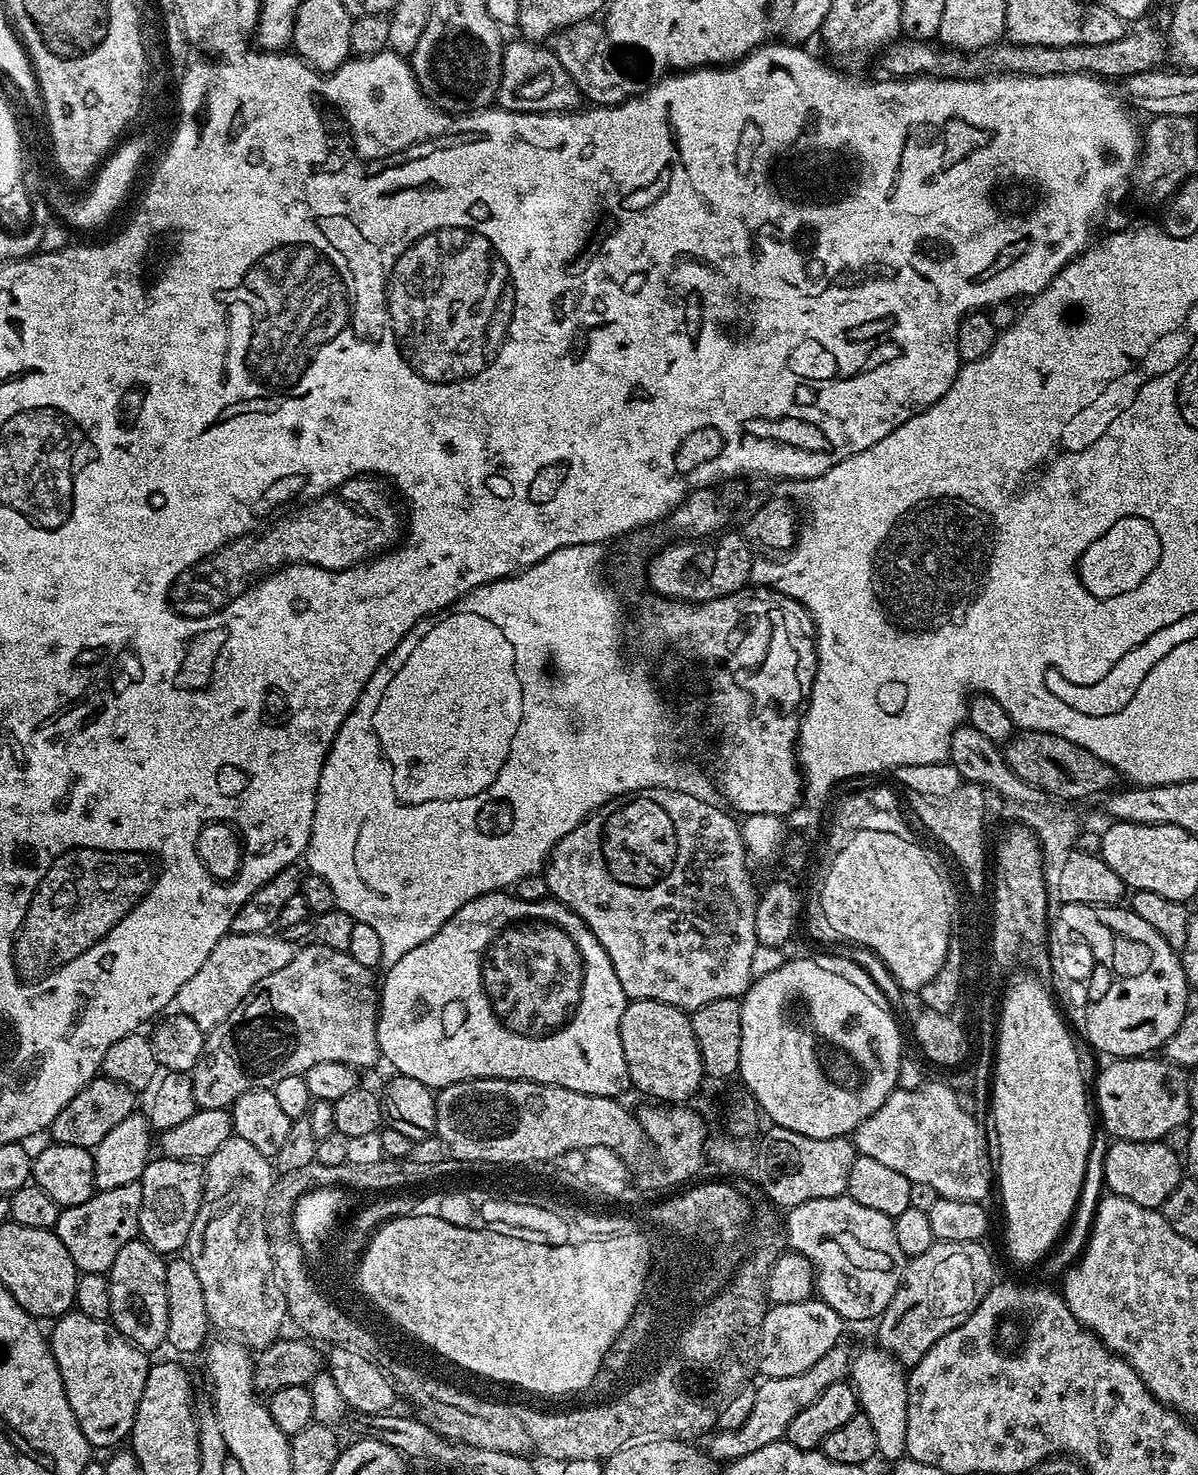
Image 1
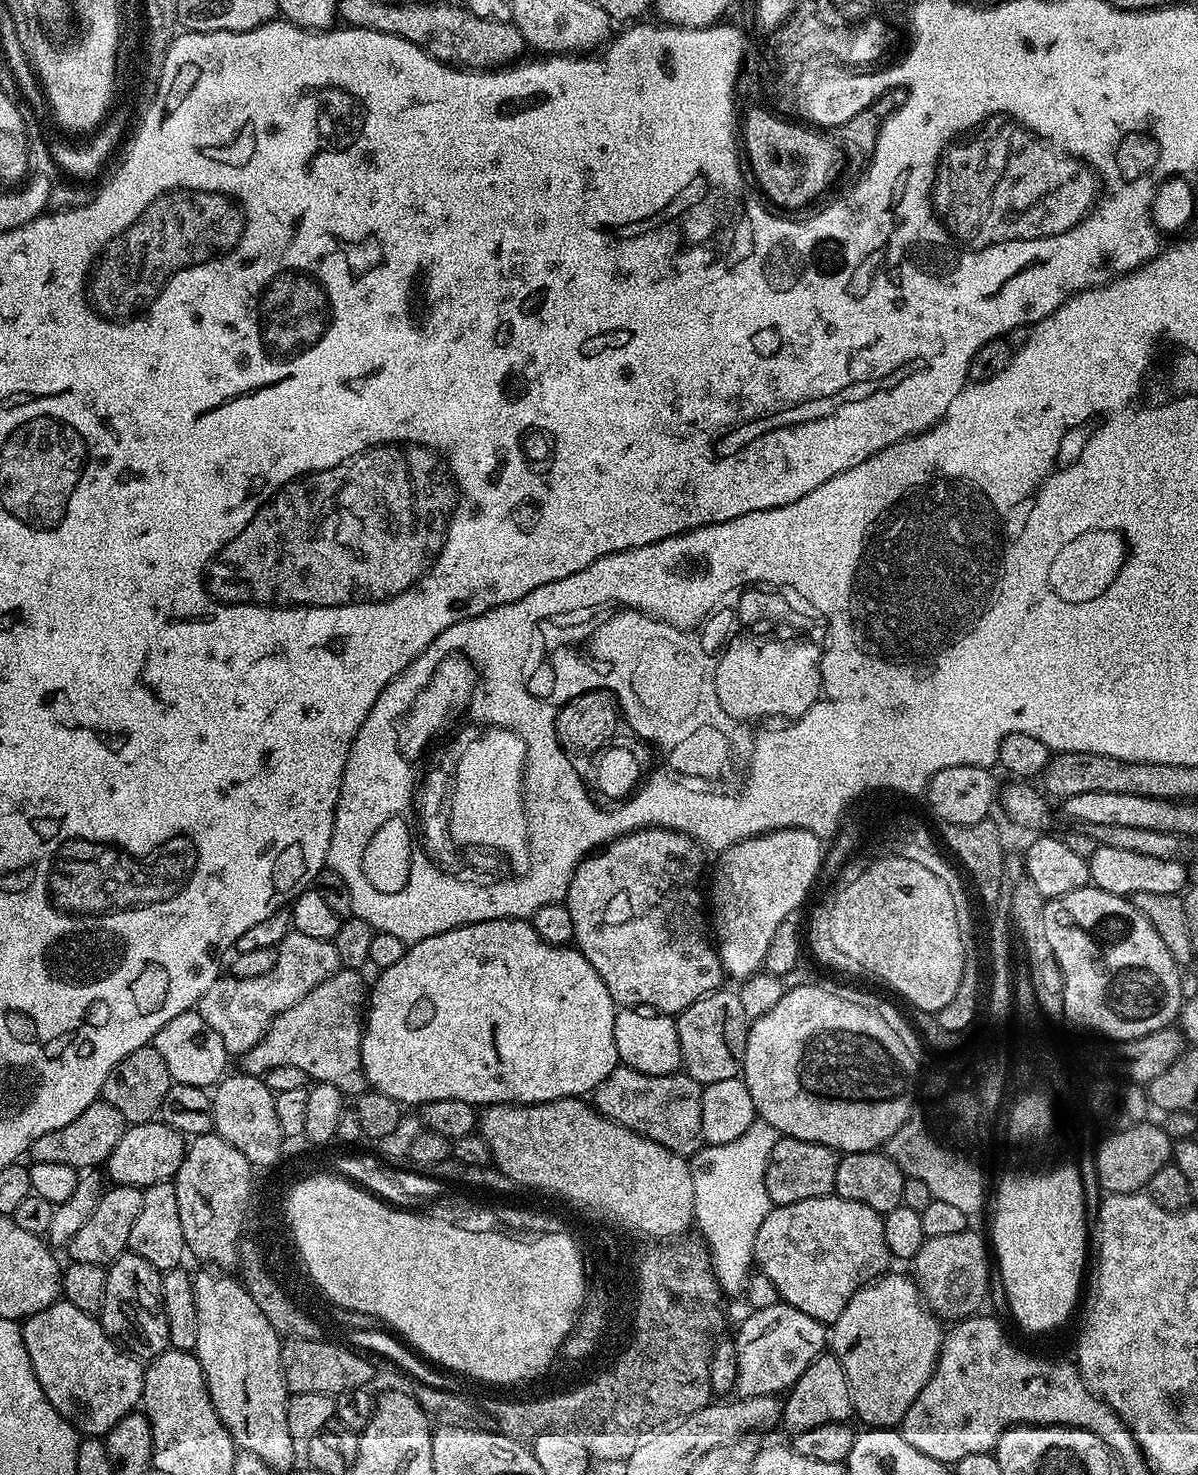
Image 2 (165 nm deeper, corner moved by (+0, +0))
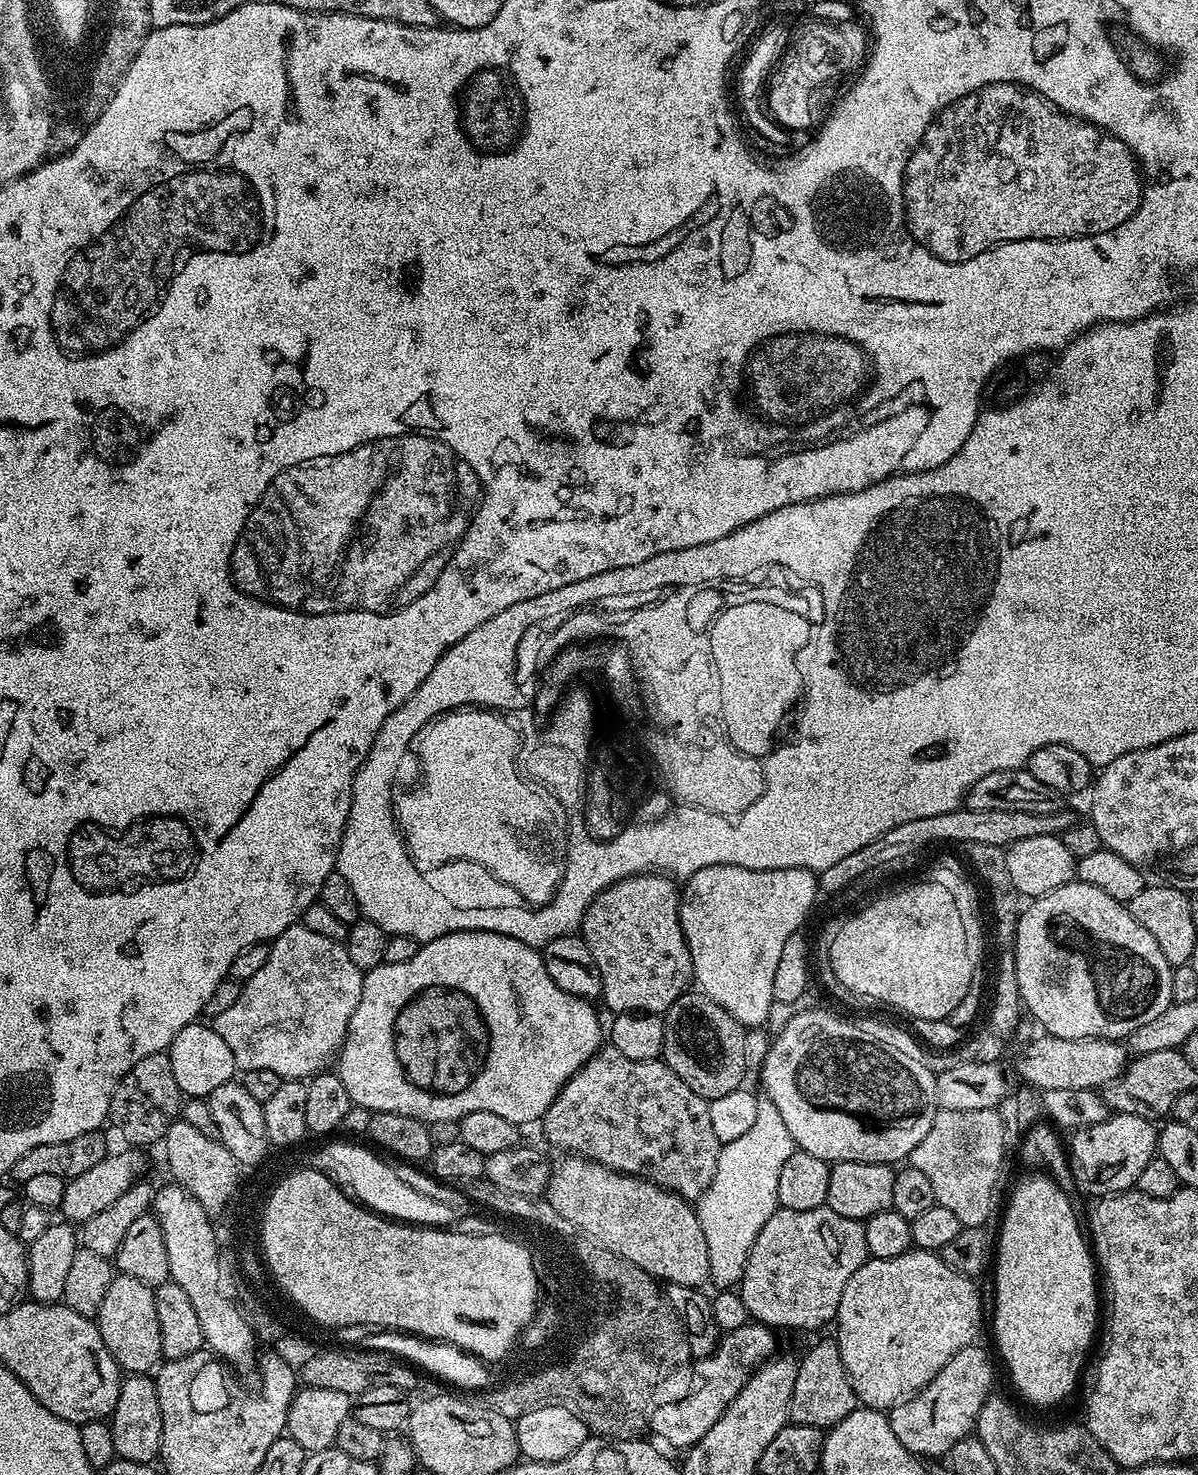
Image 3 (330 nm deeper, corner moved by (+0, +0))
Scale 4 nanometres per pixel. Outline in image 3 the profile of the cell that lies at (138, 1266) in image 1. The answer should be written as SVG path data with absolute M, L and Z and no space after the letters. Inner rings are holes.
M113 1275L110 1290L106 1290L106 1298L102 1298L100 1313L94 1319L102 1334L102 1342L108 1347L110 1354L125 1373L148 1374L161 1363L162 1334L158 1330L158 1310L154 1310L153 1285L138 1282L138 1278Z

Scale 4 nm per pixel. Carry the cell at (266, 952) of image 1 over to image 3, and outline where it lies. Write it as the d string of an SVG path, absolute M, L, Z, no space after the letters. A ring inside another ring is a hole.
M297 922L271 941L266 966L262 966L254 978L243 981L238 1002L214 1018L214 1027L218 1036L230 1046L241 1073L272 1070L284 1080L311 1078L325 1071L329 1067L328 1059L339 1053L348 1035L350 1018L354 1010L358 1010L363 981L364 972L351 962L341 941L322 938L322 934L314 934L314 930L306 930L303 922Z

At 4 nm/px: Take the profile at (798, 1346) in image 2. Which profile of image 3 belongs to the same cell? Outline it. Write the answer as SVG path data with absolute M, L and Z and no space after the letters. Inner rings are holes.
M747 1322L740 1329L725 1331L714 1351L695 1361L696 1369L691 1369L692 1386L688 1393L680 1400L666 1400L652 1409L651 1435L661 1436L666 1443L681 1450L697 1444L702 1434L706 1434L706 1430L710 1430L710 1426L714 1426L714 1422L722 1418L726 1406L734 1402L753 1372L777 1355L776 1336L777 1333L768 1325L755 1322Z

